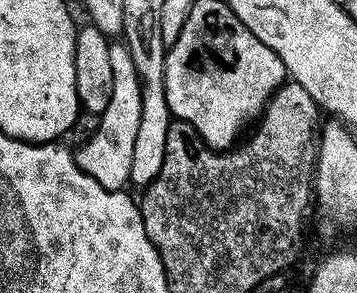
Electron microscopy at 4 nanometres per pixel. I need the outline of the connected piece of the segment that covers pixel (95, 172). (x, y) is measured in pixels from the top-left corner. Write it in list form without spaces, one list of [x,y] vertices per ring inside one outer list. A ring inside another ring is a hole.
[[[113,41],[109,45],[111,73],[115,73],[115,85],[111,85],[111,102],[101,117],[98,131],[85,144],[78,146],[75,158],[79,169],[87,173],[103,189],[120,191],[129,183],[131,173],[131,152],[135,150],[135,135],[139,133],[139,115],[141,113],[141,79],[131,61],[131,53],[124,42]]]

